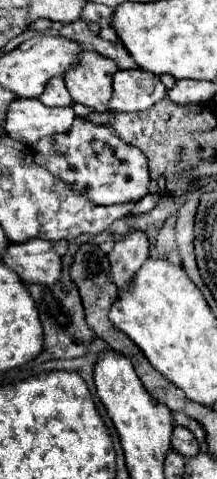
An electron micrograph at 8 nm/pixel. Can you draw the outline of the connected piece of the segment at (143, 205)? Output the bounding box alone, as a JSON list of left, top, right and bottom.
[130,194,159,215]

